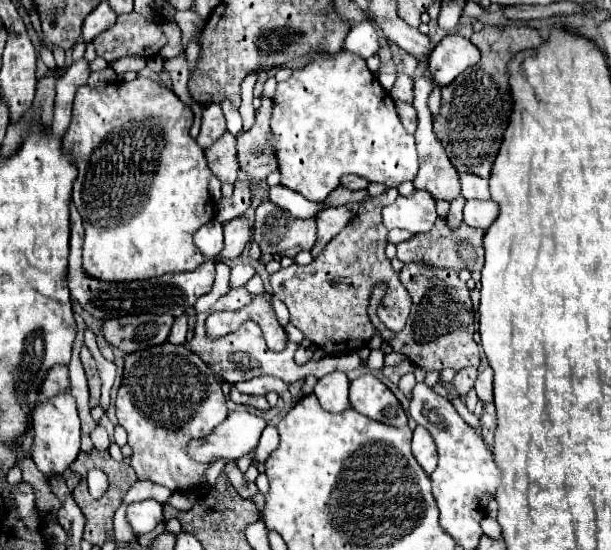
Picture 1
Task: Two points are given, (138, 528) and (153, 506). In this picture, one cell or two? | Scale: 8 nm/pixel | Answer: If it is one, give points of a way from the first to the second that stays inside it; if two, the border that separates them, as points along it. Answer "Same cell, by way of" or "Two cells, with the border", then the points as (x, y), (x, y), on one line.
Same cell, by way of (145, 517)

